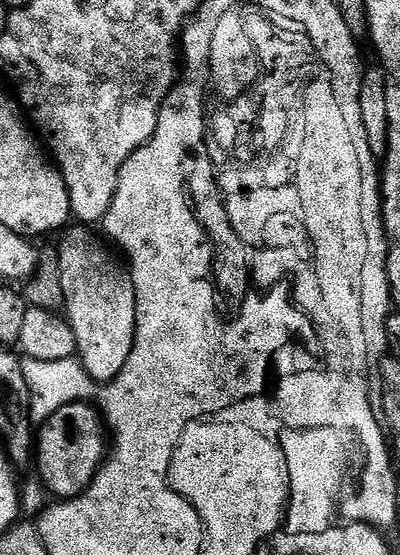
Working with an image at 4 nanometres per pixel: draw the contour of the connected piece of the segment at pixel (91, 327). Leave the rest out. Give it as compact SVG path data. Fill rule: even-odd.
M72 225L63 232L58 278L64 294L62 311L74 329L83 374L107 385L122 373L136 340L136 286L131 270L121 260L120 264L112 256L113 248L92 231L84 225Z

